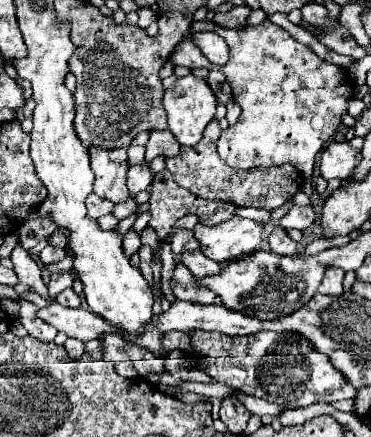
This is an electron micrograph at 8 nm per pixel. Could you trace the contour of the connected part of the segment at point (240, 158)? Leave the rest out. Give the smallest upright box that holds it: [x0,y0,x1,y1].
[191,18,353,178]

